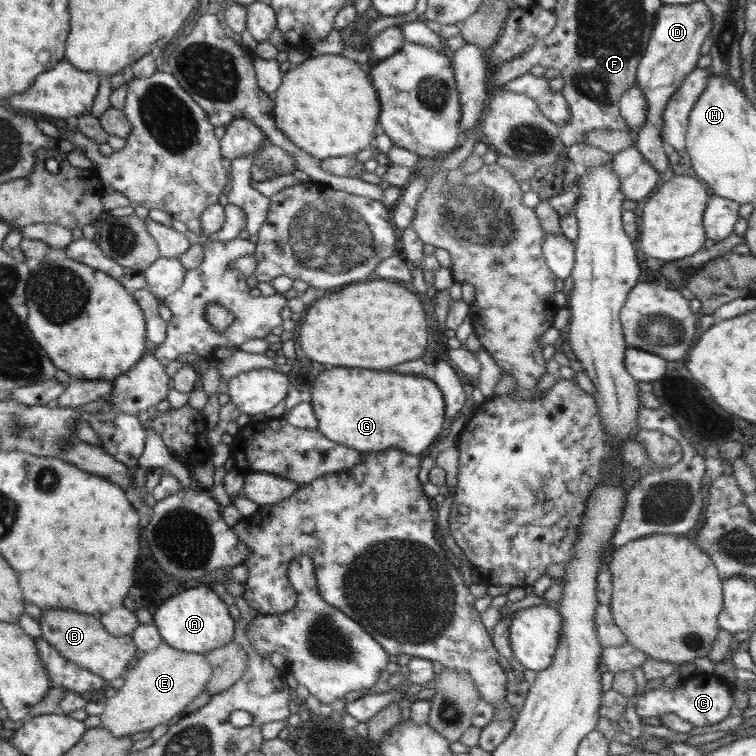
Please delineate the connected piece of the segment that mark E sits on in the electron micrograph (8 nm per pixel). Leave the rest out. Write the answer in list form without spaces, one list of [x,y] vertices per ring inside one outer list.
[[[163,642],[126,671],[124,685],[106,700],[104,711],[100,714],[100,726],[110,731],[112,736],[124,738],[136,732],[152,730],[158,724],[167,724],[204,691],[210,677],[212,668],[204,655],[180,652]]]

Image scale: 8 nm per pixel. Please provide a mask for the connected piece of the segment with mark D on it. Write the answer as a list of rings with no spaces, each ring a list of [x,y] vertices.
[[[702,1],[683,5],[663,4],[656,15],[656,24],[652,29],[644,55],[638,63],[635,84],[646,98],[648,112],[644,124],[634,132],[635,147],[661,174],[664,174],[669,164],[662,147],[661,134],[662,124],[664,124],[662,114],[672,95],[684,83],[686,75],[697,67],[696,64],[701,57],[700,46],[707,40],[712,26],[714,23],[712,23],[710,9]]]

